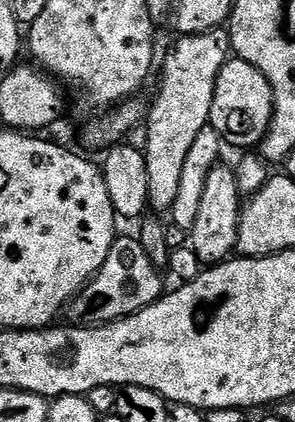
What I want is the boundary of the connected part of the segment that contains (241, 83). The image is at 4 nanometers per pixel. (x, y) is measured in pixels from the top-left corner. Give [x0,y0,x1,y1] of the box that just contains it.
[210,58,272,149]

